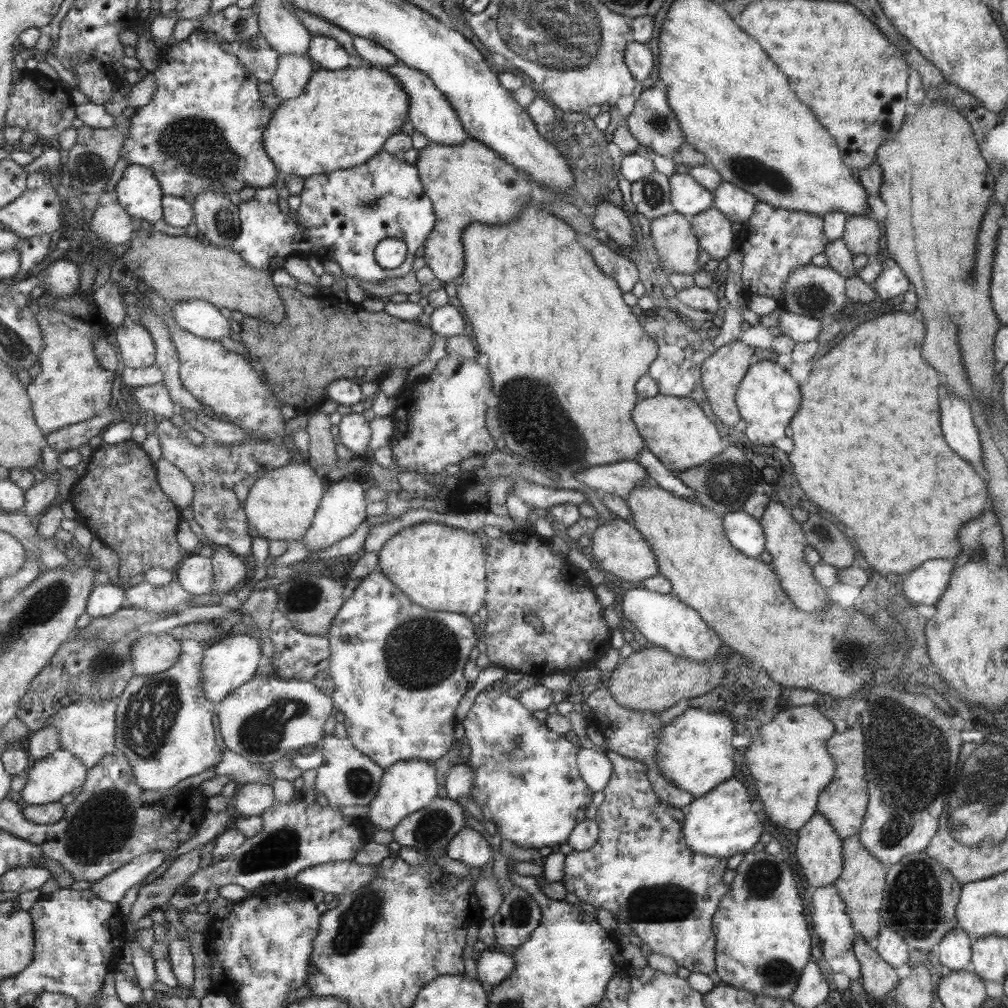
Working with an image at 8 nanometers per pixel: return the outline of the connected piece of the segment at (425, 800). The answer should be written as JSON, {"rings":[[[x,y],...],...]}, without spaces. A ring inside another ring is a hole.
{"rings":[[[407,759],[395,761],[391,767],[385,769],[379,781],[376,798],[361,811],[365,824],[369,828],[392,831],[394,826],[407,815],[427,807],[437,794],[437,780],[435,780],[433,764],[423,759]]]}

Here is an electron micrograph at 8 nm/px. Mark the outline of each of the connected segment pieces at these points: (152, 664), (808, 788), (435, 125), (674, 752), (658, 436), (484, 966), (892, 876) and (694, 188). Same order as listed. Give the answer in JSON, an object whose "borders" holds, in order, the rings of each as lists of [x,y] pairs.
{"borders":[[[[146,634],[130,646],[130,663],[137,676],[163,672],[181,654],[180,641],[167,634]]],[[[801,705],[797,708],[785,708],[783,712],[778,711],[773,720],[761,725],[757,732],[757,740],[753,740],[753,744],[745,752],[745,762],[749,762],[747,768],[751,776],[757,778],[757,796],[763,802],[762,810],[771,822],[787,830],[797,831],[817,812],[819,795],[830,785],[831,778],[834,777],[835,762],[826,746],[828,739],[835,733],[834,724],[812,705]]],[[[401,62],[393,63],[391,66],[383,68],[397,79],[399,87],[403,88],[409,98],[409,109],[407,118],[411,126],[423,134],[426,140],[431,143],[442,145],[456,145],[462,143],[465,137],[469,137],[463,130],[462,123],[459,122],[458,115],[455,114],[454,107],[447,102],[446,96],[438,88],[435,88],[432,80],[422,71],[415,70],[414,67],[405,66]]],[[[689,708],[662,728],[662,734],[660,734],[662,740],[656,748],[655,766],[665,776],[667,782],[689,792],[693,798],[704,796],[733,776],[735,750],[731,746],[731,736],[733,736],[733,724],[729,718],[725,718],[721,714],[709,714],[709,712],[701,712],[697,708]]],[[[661,395],[640,400],[633,410],[634,426],[639,426],[638,434],[646,443],[646,448],[669,470],[681,472],[702,465],[723,450],[721,438],[715,424],[701,412],[701,408],[689,397],[677,398]]],[[[484,950],[476,964],[475,980],[490,988],[503,982],[514,971],[514,960],[501,952]]],[[[924,851],[902,856],[890,865],[886,874],[887,890],[883,890],[883,924],[894,930],[909,949],[923,953],[934,949],[943,935],[957,924],[960,882]]],[[[673,173],[668,178],[670,186],[670,203],[674,212],[686,217],[693,217],[703,213],[713,206],[713,194],[707,192],[706,187],[701,188],[699,183],[687,173]]]]}

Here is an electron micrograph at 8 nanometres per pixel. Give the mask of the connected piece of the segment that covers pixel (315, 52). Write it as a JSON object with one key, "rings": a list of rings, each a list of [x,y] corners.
{"rings":[[[310,35],[306,53],[325,70],[346,69],[353,64],[350,55],[343,50],[340,43],[329,37]]]}

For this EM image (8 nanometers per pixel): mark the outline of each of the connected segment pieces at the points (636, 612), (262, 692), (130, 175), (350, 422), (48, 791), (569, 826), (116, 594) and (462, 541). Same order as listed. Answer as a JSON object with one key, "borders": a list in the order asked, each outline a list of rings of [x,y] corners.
{"borders":[[[[635,585],[627,589],[620,602],[621,616],[641,633],[651,644],[664,648],[671,654],[697,662],[710,661],[719,655],[721,640],[711,627],[700,619],[698,612],[684,605],[673,594],[659,594]]],[[[274,675],[256,676],[246,685],[233,689],[222,701],[219,701],[218,710],[219,736],[226,749],[243,756],[252,763],[275,762],[285,757],[291,749],[299,750],[302,746],[316,744],[324,736],[321,726],[325,718],[332,712],[334,704],[332,698],[321,694],[313,684],[297,680],[283,680]]],[[[127,165],[115,191],[127,214],[144,224],[161,220],[161,191],[158,179],[149,167]]],[[[348,413],[343,416],[337,426],[339,442],[348,448],[350,452],[361,457],[361,452],[367,450],[369,444],[369,421],[365,420],[361,413]]],[[[59,750],[50,754],[48,758],[35,761],[30,767],[26,786],[21,792],[24,806],[43,806],[61,802],[69,794],[77,793],[87,783],[89,769],[85,763],[70,750]]],[[[488,688],[476,694],[471,708],[469,708],[461,723],[464,728],[467,746],[470,746],[471,749],[469,759],[463,763],[467,768],[473,770],[471,799],[481,808],[485,823],[491,831],[499,834],[501,840],[509,840],[509,842],[515,843],[515,846],[519,846],[519,848],[532,848],[535,852],[543,847],[551,847],[554,845],[560,846],[566,843],[567,838],[571,835],[571,831],[574,830],[574,826],[585,820],[585,808],[587,808],[589,804],[592,804],[591,790],[585,786],[585,782],[583,782],[583,779],[579,776],[578,762],[575,762],[575,756],[578,756],[582,748],[581,745],[571,744],[563,734],[555,733],[550,728],[545,728],[546,723],[544,721],[537,722],[537,720],[531,716],[531,712],[529,712],[529,710],[527,710],[517,699],[505,693],[501,693],[501,691],[495,691],[492,688]]],[[[100,583],[92,587],[93,592],[88,600],[86,613],[92,616],[93,619],[113,615],[126,606],[125,588],[119,583]]],[[[421,522],[397,531],[378,553],[378,567],[383,577],[389,579],[411,602],[418,603],[425,610],[455,610],[455,614],[470,617],[483,606],[485,596],[486,568],[483,568],[485,554],[477,536],[471,536],[461,529],[450,528],[441,523]]]]}

